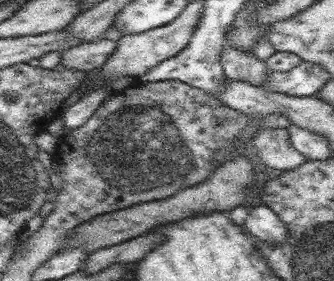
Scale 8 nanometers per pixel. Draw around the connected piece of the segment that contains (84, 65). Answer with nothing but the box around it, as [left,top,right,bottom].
[61,38,117,71]

